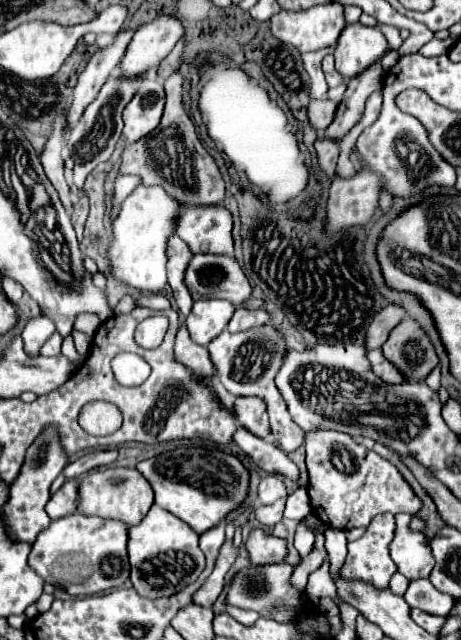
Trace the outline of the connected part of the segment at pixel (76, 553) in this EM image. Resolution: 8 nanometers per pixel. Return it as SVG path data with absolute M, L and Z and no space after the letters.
M72 513L52 521L46 531L40 531L38 539L32 543L28 563L46 583L54 583L54 569L58 569L58 587L64 587L74 597L94 595L120 587L128 579L126 541L126 523Z

